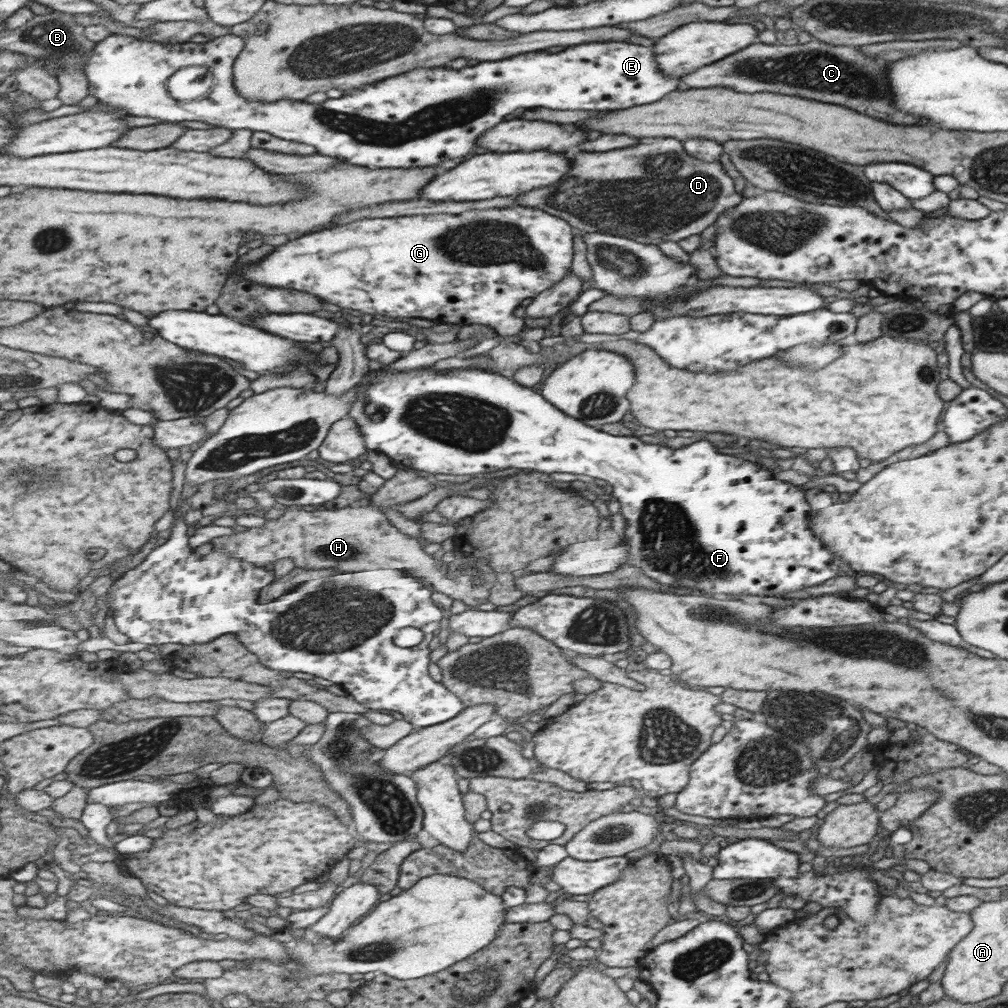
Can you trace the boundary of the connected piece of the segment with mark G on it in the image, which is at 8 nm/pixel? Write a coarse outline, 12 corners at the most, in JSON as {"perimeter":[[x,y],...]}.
{"perimeter":[[545,211],[367,218],[239,274],[341,308],[523,329],[571,265]]}

